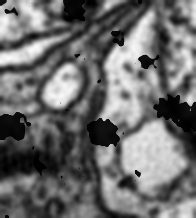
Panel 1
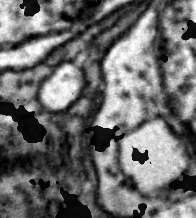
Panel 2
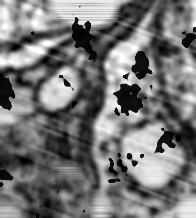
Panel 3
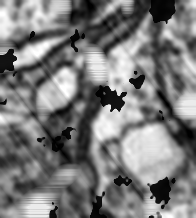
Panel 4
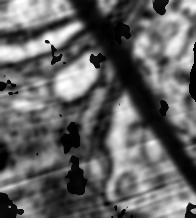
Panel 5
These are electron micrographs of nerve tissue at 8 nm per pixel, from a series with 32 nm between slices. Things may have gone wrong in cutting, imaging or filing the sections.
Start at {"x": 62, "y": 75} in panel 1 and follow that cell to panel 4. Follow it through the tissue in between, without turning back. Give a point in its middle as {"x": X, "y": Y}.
{"x": 55, "y": 95}

